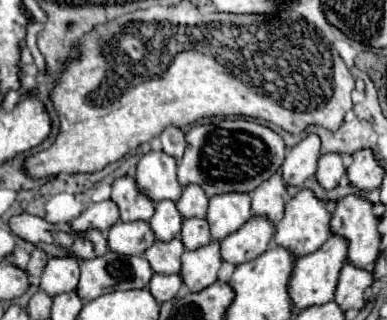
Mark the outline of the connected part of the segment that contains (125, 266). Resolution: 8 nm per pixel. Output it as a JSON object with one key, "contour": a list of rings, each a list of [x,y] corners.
{"contour":[[[106,252],[100,258],[80,262],[78,296],[82,300],[94,300],[114,290],[146,288],[152,278],[152,268],[142,256],[120,256]]]}

